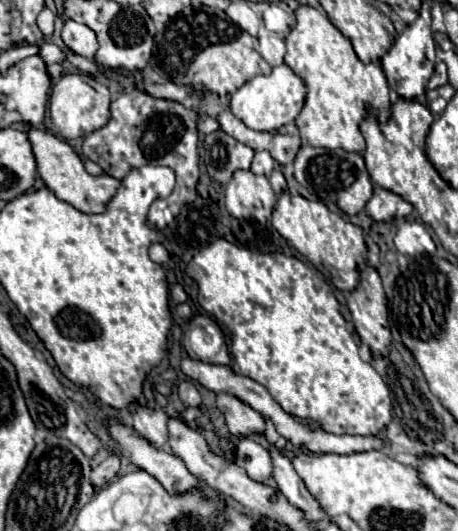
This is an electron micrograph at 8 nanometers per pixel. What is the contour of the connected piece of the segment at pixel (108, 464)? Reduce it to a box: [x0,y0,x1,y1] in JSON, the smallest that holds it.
[91,454,119,488]

